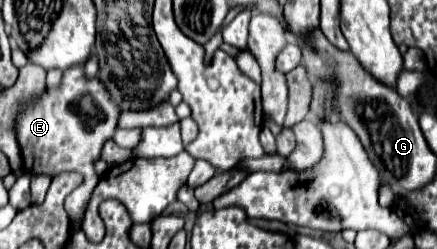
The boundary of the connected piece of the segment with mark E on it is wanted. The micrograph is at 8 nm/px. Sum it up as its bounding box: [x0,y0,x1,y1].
[16,67,118,197]

